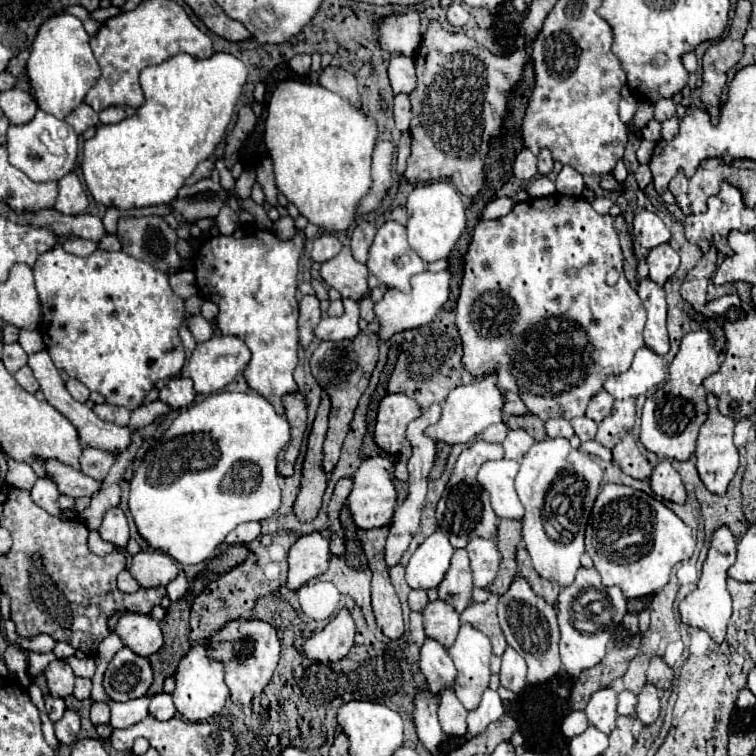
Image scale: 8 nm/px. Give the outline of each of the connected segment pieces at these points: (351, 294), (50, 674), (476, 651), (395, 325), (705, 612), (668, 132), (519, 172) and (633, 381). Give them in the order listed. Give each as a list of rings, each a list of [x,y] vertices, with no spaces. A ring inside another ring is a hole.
[[[343,247],[341,253],[329,261],[325,261],[319,269],[323,281],[337,289],[343,299],[361,301],[367,293],[367,267],[357,263],[349,251],[349,247]]]
[[[51,661],[45,669],[47,687],[53,697],[69,697],[73,693],[75,675],[65,661]]]
[[[461,625],[461,631],[449,647],[449,655],[457,667],[455,695],[467,711],[479,707],[485,689],[489,687],[489,661],[491,661],[491,643],[489,637],[471,625]]]
[[[425,269],[423,273],[413,277],[413,291],[411,293],[401,293],[397,289],[387,289],[383,299],[379,303],[375,303],[375,315],[381,323],[381,339],[389,339],[391,335],[401,333],[405,329],[417,329],[421,325],[431,323],[437,317],[439,309],[447,303],[449,281],[451,281],[449,271],[431,273],[431,271]]]
[[[719,527],[713,535],[711,541],[711,549],[709,555],[703,563],[703,573],[701,579],[695,587],[695,591],[691,591],[681,603],[679,603],[679,613],[683,623],[703,629],[707,631],[717,643],[723,643],[725,639],[725,629],[727,629],[727,621],[731,617],[731,595],[727,591],[727,569],[735,563],[735,537],[729,531],[729,527]]]
[[[673,115],[671,119],[663,121],[663,131],[661,131],[661,135],[663,135],[665,141],[671,141],[671,139],[677,137],[677,133],[679,133],[679,117]]]
[[[523,149],[517,159],[515,159],[515,165],[513,165],[513,173],[519,181],[531,181],[537,177],[537,157],[529,151],[529,149]]]
[[[641,347],[635,353],[633,365],[625,373],[609,377],[603,389],[613,399],[629,399],[647,393],[649,389],[661,385],[663,381],[665,381],[663,357],[649,351],[647,347]]]

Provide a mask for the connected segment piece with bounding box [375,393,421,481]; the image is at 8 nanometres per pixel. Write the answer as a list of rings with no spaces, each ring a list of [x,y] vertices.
[[[389,393],[383,397],[383,401],[379,403],[379,413],[377,413],[377,425],[375,425],[375,443],[387,451],[389,455],[393,455],[397,461],[395,461],[395,477],[399,481],[407,481],[409,473],[407,473],[407,461],[411,457],[411,443],[407,441],[405,437],[405,429],[407,425],[417,419],[421,415],[421,407],[419,403],[405,395],[405,393]]]

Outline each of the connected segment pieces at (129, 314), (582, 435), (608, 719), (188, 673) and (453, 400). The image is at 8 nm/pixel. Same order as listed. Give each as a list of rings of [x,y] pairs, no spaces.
[[[55,245],[37,259],[33,275],[43,313],[39,333],[43,335],[53,365],[65,371],[71,379],[79,379],[89,391],[101,393],[107,403],[123,405],[133,411],[141,405],[147,391],[153,389],[157,379],[179,375],[185,363],[185,351],[179,339],[179,327],[185,319],[185,303],[173,293],[169,277],[163,271],[123,251],[111,253],[97,249],[87,257],[77,257],[67,253],[61,245]]]
[[[577,417],[577,419],[571,419],[571,425],[575,429],[575,435],[581,439],[581,443],[595,439],[597,423],[593,419],[589,419],[589,417]]]
[[[611,687],[593,693],[585,713],[591,725],[609,735],[615,729],[615,719],[617,719],[617,693]]]
[[[197,645],[195,649],[191,649],[179,663],[177,667],[177,685],[173,691],[173,701],[177,711],[189,719],[189,721],[205,721],[207,717],[219,713],[225,705],[225,699],[229,697],[229,689],[223,681],[223,671],[221,671],[221,663],[217,661],[209,661],[207,659],[207,647]]]
[[[491,371],[489,375],[483,375],[471,383],[463,383],[463,385],[457,385],[455,389],[451,389],[447,395],[447,401],[443,405],[441,419],[435,425],[427,427],[425,433],[431,439],[445,441],[451,445],[469,443],[475,435],[479,435],[489,425],[503,421],[503,405],[505,405],[505,395],[497,385],[497,373]]]

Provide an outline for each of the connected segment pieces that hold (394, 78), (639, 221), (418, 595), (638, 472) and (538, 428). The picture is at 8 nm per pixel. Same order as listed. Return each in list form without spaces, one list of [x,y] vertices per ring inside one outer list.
[[[397,55],[389,61],[389,81],[391,87],[397,93],[411,93],[417,85],[417,77],[415,77],[415,63],[411,57],[403,57]]]
[[[645,209],[639,211],[633,219],[633,235],[645,249],[655,249],[671,239],[671,231],[663,223],[663,219]]]
[[[411,591],[409,593],[409,609],[411,611],[419,611],[421,613],[427,603],[429,603],[429,599],[427,599],[425,591]]]
[[[631,433],[625,435],[625,439],[621,439],[621,443],[617,443],[613,449],[613,461],[621,467],[623,473],[631,475],[633,479],[649,479],[653,473],[647,457],[639,451],[637,441]]]
[[[521,415],[521,417],[507,417],[505,419],[509,429],[523,429],[527,431],[535,441],[545,441],[547,433],[543,427],[543,421],[537,419],[535,415]]]

